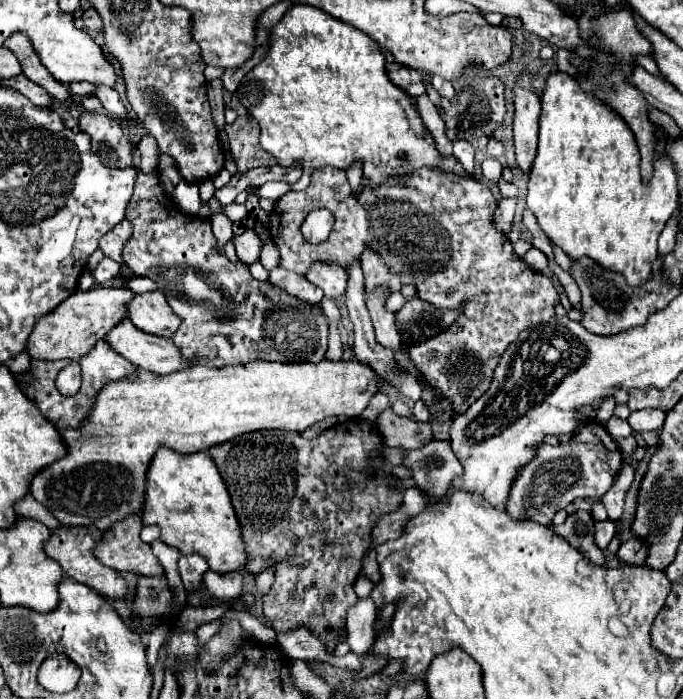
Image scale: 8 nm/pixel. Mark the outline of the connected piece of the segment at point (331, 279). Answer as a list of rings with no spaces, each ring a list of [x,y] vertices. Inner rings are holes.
[[[314,263],[314,267],[306,273],[308,281],[318,285],[326,297],[336,299],[346,293],[348,275],[342,267],[336,267],[334,263]]]

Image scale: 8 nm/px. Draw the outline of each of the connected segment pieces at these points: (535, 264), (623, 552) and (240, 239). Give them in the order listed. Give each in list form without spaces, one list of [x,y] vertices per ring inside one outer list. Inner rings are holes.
[[[532,247],[532,249],[526,253],[526,257],[523,259],[534,270],[544,270],[548,266],[548,259],[546,255],[544,255],[542,251],[534,249],[534,247]]]
[[[628,539],[620,543],[620,549],[616,553],[616,559],[626,565],[644,565],[646,559],[646,547],[640,539]]]
[[[248,229],[242,235],[234,237],[234,245],[236,245],[236,253],[238,259],[244,261],[246,265],[252,265],[260,259],[260,249],[262,249],[262,239],[256,235],[256,231]]]

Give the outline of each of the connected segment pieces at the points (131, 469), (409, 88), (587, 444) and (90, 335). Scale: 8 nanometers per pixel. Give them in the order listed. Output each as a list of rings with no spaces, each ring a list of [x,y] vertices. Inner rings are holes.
[[[252,361],[252,363],[246,363],[246,365],[228,365],[228,367],[222,367],[222,369],[210,369],[206,365],[196,365],[196,367],[188,367],[184,371],[178,371],[178,373],[170,373],[170,375],[154,375],[154,373],[148,373],[148,371],[142,371],[138,369],[134,375],[130,375],[128,379],[122,379],[122,381],[116,381],[116,383],[108,383],[96,397],[96,407],[94,407],[94,413],[90,415],[90,419],[86,421],[86,425],[80,427],[80,431],[70,431],[66,429],[62,433],[62,439],[64,443],[68,445],[68,455],[62,457],[58,463],[52,463],[50,467],[46,467],[44,471],[40,471],[34,481],[32,481],[32,487],[30,487],[30,493],[32,497],[42,503],[44,507],[50,509],[50,513],[62,523],[62,525],[70,525],[70,527],[98,527],[102,533],[108,531],[114,523],[130,517],[130,515],[142,515],[142,507],[144,507],[144,499],[146,499],[146,471],[148,471],[148,465],[152,461],[152,457],[156,455],[158,447],[168,447],[172,451],[178,451],[182,455],[188,455],[188,453],[198,453],[198,451],[208,451],[210,447],[218,445],[218,443],[226,443],[238,435],[244,435],[244,433],[252,433],[252,431],[262,431],[262,429],[282,429],[282,431],[298,431],[302,433],[306,427],[310,427],[312,423],[316,421],[322,421],[326,417],[332,417],[332,415],[344,415],[344,417],[358,417],[368,401],[372,399],[372,395],[378,391],[378,383],[376,383],[376,373],[360,363],[360,361],[320,361],[320,363],[268,363],[268,361]]]
[[[388,63],[386,65],[386,73],[388,77],[398,85],[402,87],[408,95],[412,97],[418,97],[418,95],[424,95],[426,93],[426,85],[424,85],[424,75],[420,71],[414,71],[410,67],[402,67],[398,63]]]
[[[588,423],[578,429],[570,445],[542,445],[538,457],[522,467],[514,481],[506,511],[512,519],[536,519],[550,525],[556,511],[564,509],[580,497],[602,497],[622,467],[622,455],[610,433],[598,423]]]
[[[96,287],[90,291],[78,291],[36,323],[26,351],[34,359],[78,361],[80,355],[86,355],[86,351],[94,349],[94,343],[104,339],[108,331],[126,319],[126,303],[130,303],[130,299],[134,299],[134,291],[128,287]]]

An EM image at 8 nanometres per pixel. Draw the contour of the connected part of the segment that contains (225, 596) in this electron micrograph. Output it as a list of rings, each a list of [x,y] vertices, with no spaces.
[[[206,571],[202,577],[202,583],[206,591],[218,601],[232,601],[242,593],[242,575],[236,571],[232,573]]]

